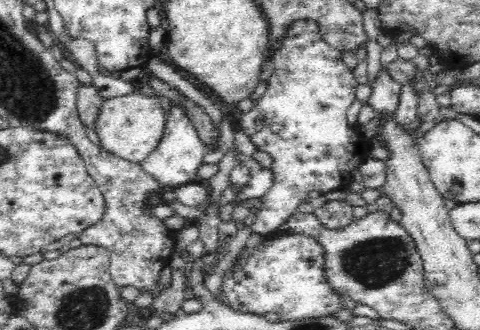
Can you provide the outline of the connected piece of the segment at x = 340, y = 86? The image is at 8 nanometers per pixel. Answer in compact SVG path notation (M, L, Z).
M297 22L292 27L290 34L287 34L287 39L283 40L281 47L274 53L275 68L268 79L267 92L261 96L261 99L256 101L257 104L251 111L243 113L243 117L241 117L241 121L239 121L241 126L240 130L244 131L245 134L251 138L251 142L257 146L259 151L264 151L273 158L272 171L274 174L274 183L266 195L262 197L262 208L256 213L256 220L253 225L250 226L253 233L259 234L262 237L267 234L271 235L272 233L277 233L277 231L285 225L285 222L297 213L297 207L299 207L301 203L310 200L308 193L311 193L311 191L319 191L325 194L328 191L347 188L353 181L350 170L364 163L370 157L372 148L370 141L363 138L363 135L360 135L357 131L357 126L350 125L349 121L347 121L347 111L351 105L355 103L355 100L358 99L356 87L359 83L355 75L353 75L353 72L345 65L343 56L344 54L337 48L327 46L327 44L319 38L319 32L317 32L315 26L311 25L311 22Z

